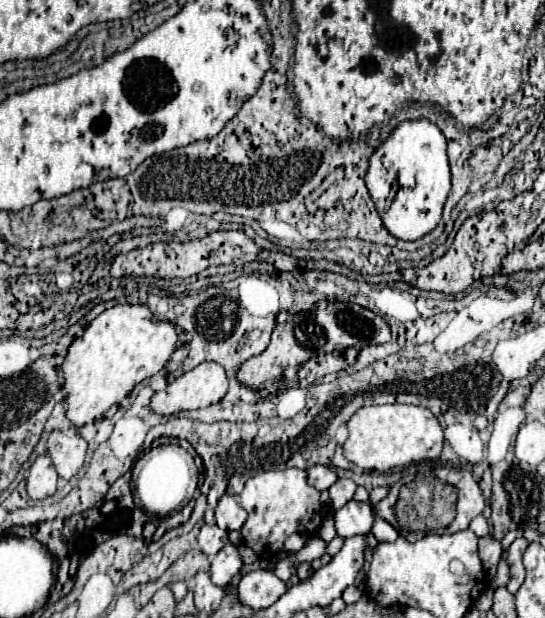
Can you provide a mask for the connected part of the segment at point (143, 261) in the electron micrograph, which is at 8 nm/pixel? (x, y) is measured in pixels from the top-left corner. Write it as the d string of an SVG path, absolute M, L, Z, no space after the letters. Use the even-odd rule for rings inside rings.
M242 230L238 232L212 232L206 238L190 242L156 242L146 248L136 248L128 254L118 254L112 262L112 276L156 276L156 278L188 278L202 272L208 266L218 264L244 264L260 258L262 248L254 244Z

